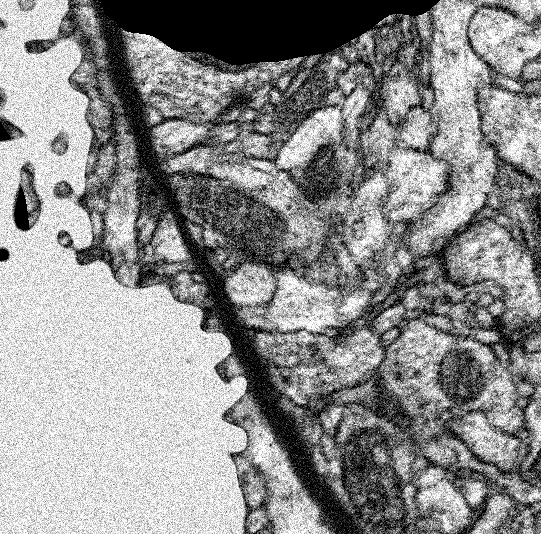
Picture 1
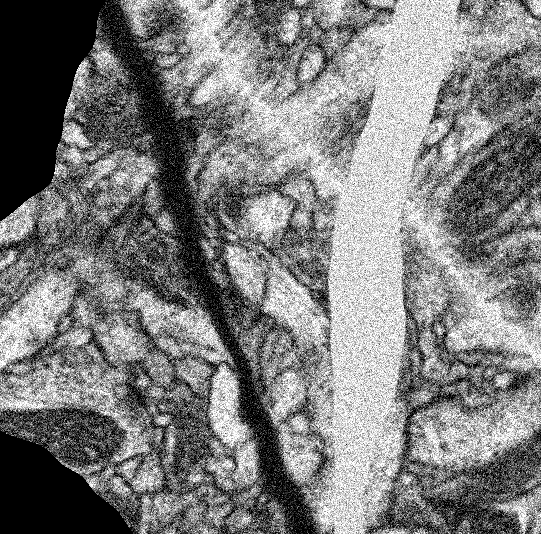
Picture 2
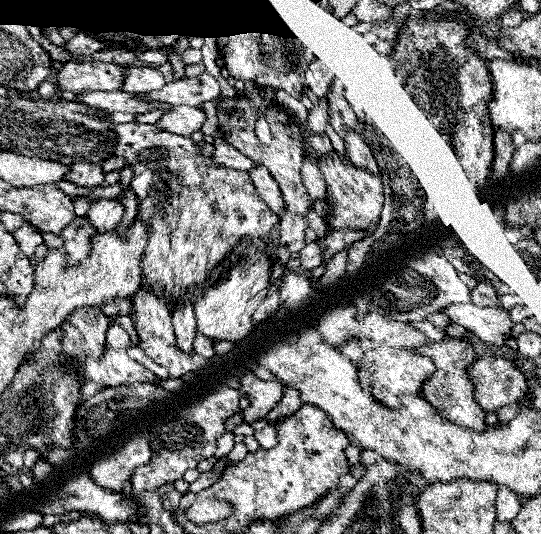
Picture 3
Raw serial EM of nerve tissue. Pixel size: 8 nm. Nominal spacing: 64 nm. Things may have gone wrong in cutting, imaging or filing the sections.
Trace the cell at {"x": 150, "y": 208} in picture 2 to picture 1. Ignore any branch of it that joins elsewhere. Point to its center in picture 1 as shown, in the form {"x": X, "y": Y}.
{"x": 147, "y": 226}

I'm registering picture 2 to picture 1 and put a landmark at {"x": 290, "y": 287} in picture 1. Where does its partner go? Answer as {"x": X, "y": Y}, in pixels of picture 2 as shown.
{"x": 272, "y": 300}

